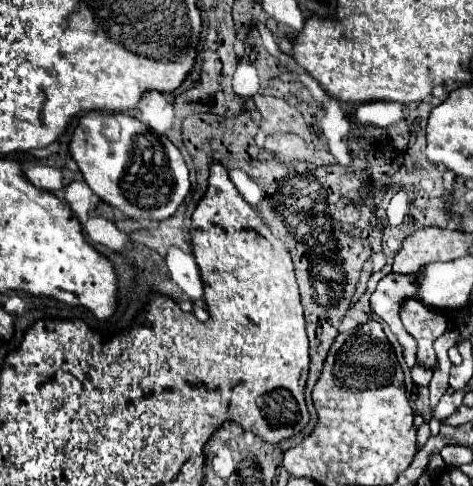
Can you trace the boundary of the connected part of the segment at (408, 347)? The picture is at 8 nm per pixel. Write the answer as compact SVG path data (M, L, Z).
M391 272L377 284L377 290L371 296L373 312L381 316L391 326L395 336L399 338L409 368L415 366L417 344L413 338L407 338L407 332L399 320L399 300L415 294L415 276L417 274L393 274Z

